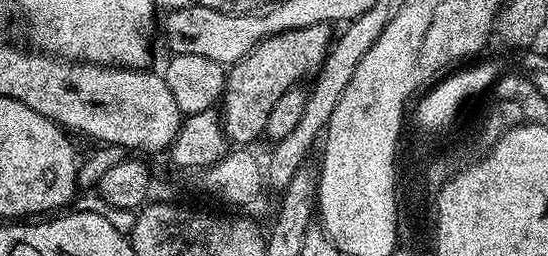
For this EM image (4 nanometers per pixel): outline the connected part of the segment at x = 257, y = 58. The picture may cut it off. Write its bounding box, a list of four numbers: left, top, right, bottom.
[221,24,332,142]

